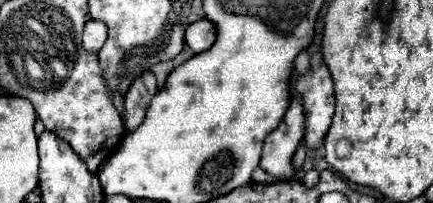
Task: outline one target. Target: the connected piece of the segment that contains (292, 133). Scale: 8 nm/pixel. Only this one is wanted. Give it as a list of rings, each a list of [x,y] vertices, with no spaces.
[[[292,97],[280,125],[266,137],[260,167],[274,175],[288,179],[294,175],[292,155],[304,137],[304,113],[302,103]]]

